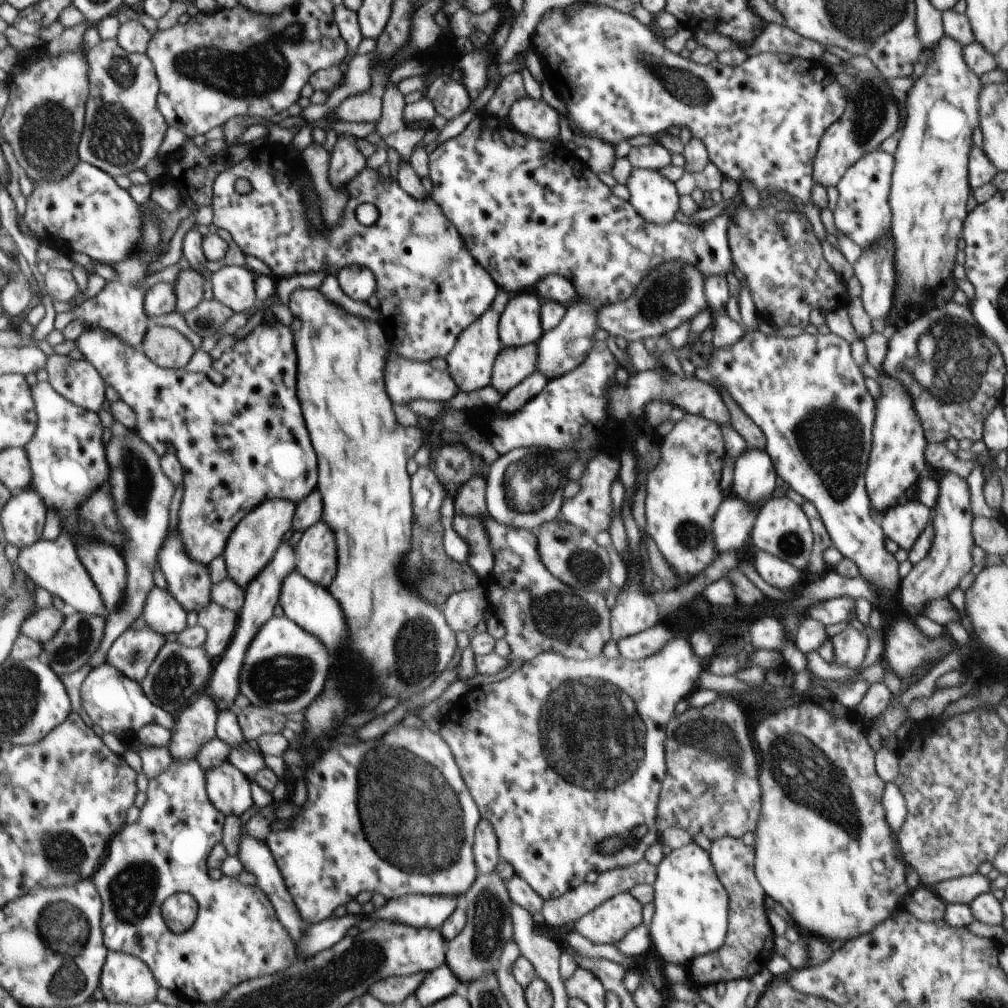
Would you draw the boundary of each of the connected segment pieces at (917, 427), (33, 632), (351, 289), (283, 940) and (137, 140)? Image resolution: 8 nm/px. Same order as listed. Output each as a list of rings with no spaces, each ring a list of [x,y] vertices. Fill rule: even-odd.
[[[880,368],[881,376],[878,383],[881,386],[881,396],[875,402],[875,422],[873,425],[873,438],[869,462],[865,473],[865,490],[868,494],[872,512],[882,516],[890,508],[904,502],[907,499],[909,489],[919,480],[922,474],[927,471],[925,460],[925,447],[928,442],[923,436],[923,429],[920,420],[917,419],[911,399],[907,391],[900,385],[900,382],[888,377]]]
[[[54,606],[41,610],[36,609],[22,622],[20,632],[23,636],[28,636],[30,639],[44,644],[56,635],[56,631],[63,624],[64,616],[66,613]]]
[[[350,266],[336,272],[338,283],[344,294],[352,300],[367,302],[376,293],[377,283],[374,274],[365,267]]]
[[[197,760],[173,761],[166,771],[149,780],[146,796],[148,800],[140,810],[139,820],[117,835],[109,858],[91,878],[103,905],[100,927],[104,947],[142,959],[160,987],[194,1003],[216,1002],[249,979],[274,975],[293,966],[297,961],[295,944],[278,921],[266,894],[257,885],[243,886],[236,878],[223,876],[212,880],[208,876],[206,858],[222,838],[224,816],[206,795],[205,771]],[[177,893],[189,893],[198,906],[195,924],[183,934],[170,932],[161,916],[164,900]]]
[[[116,39],[101,40],[94,48],[86,50],[86,56],[91,92],[85,105],[84,129],[78,147],[80,160],[106,171],[114,179],[144,170],[148,162],[159,157],[158,150],[169,128],[157,108],[159,81],[153,70],[154,64],[147,54],[131,54],[123,50]]]

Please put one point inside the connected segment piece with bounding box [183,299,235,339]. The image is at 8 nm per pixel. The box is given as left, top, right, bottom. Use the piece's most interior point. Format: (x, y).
(205, 320)

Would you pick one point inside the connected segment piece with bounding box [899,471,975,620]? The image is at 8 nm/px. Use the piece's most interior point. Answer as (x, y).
(950, 557)

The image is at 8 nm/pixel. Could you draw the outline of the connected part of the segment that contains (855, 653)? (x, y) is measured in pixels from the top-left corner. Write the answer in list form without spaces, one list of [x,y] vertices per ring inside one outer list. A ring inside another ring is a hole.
[[[848,626],[830,640],[834,645],[834,662],[851,669],[863,664],[869,648],[869,637],[865,630]]]

